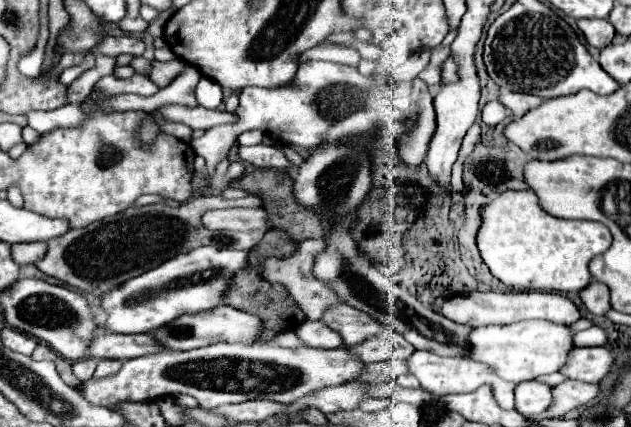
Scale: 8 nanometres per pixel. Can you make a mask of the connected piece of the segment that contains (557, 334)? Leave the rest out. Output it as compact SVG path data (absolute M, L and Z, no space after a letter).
M526 320L526 322L516 322L510 326L480 326L474 328L474 332L470 334L470 352L468 358L478 360L478 362L486 362L492 368L496 368L498 376L510 382L526 382L526 380L536 380L538 376L544 374L552 374L552 372L560 372L562 366L568 362L570 350L574 350L574 332L570 330L570 326L566 324L556 324L556 322L546 322L546 320Z

